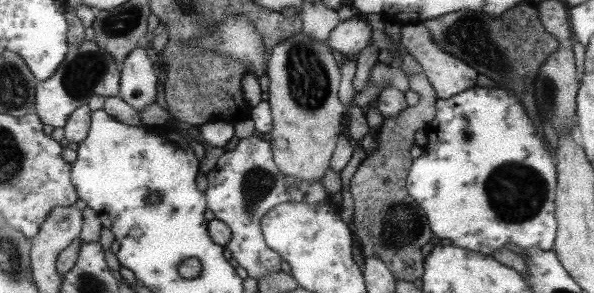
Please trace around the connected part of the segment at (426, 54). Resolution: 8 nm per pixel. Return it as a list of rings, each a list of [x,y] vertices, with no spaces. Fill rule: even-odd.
[[[423,23],[403,25],[399,34],[401,34],[401,44],[409,52],[411,59],[419,62],[421,71],[425,73],[429,83],[435,88],[437,98],[449,99],[477,85],[479,72],[476,68],[469,66],[464,60],[457,59],[457,56],[453,56],[453,54],[449,54],[449,51],[439,47],[432,37],[432,32]]]

